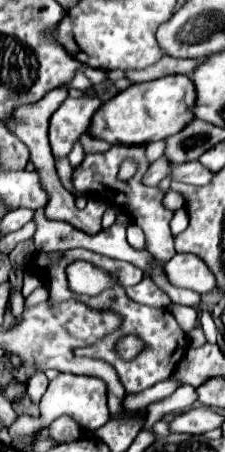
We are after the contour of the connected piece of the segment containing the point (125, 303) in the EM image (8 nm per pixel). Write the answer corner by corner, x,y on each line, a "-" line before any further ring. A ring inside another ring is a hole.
123,262
123,276
115,276
117,278
117,284
111,288
111,290
103,290
101,294
97,296
85,296
83,302
91,308
99,308
99,310
105,310
105,306
111,306
113,312
123,320
123,328
117,328
113,332
117,332
117,338
125,336
125,334
137,334
145,344
147,344
147,350
143,350
137,358
133,358
131,362
125,362
121,360
113,346
115,346
115,340
111,342
109,340
109,334
105,338
101,338
97,344
93,346
87,346
84,348
77,348
74,350
75,356
95,358
95,360
105,360
107,364
111,364
123,384
123,388
129,392
129,394
139,394
151,386
155,386
157,382
165,380
171,376
171,372
177,368
177,362
179,362
179,334
181,334
181,342
183,342
183,350
187,346
185,342
185,334
183,330
179,332
179,324
175,324
175,318
171,316
171,312
167,308
151,308
151,306
145,306
145,304
137,304
133,302
129,296
127,296
127,286
133,286
137,284
139,280
143,280
143,272
133,266
131,262

